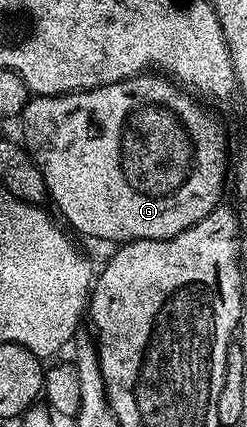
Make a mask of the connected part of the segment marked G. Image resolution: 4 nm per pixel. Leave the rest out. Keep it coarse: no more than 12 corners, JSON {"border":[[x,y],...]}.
{"border":[[162,74],[35,96],[22,143],[83,236],[220,207],[227,132]]}

